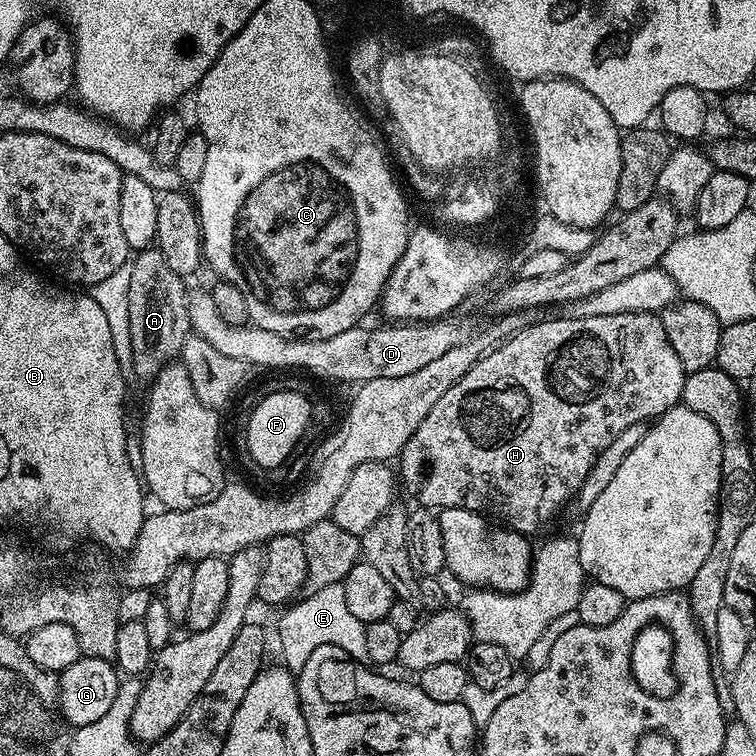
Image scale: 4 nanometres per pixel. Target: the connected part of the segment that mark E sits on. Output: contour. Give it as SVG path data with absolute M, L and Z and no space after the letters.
M343 583L326 586L317 592L308 592L303 598L297 599L288 610L280 620L280 652L284 655L283 663L289 669L298 670L304 665L306 658L310 658L310 654L318 650L318 646L338 646L346 650L349 658L367 661L365 624L354 618L354 614L350 614L350 606L346 606Z

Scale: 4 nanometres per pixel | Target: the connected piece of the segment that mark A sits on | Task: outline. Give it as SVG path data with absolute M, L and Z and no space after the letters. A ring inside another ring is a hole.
M159 247L139 249L131 257L130 286L129 286L129 316L130 316L130 346L132 347L132 373L145 382L155 380L156 375L179 357L184 340L192 332L190 310L188 309L189 289L184 289L185 277L174 274L169 263L161 254Z

